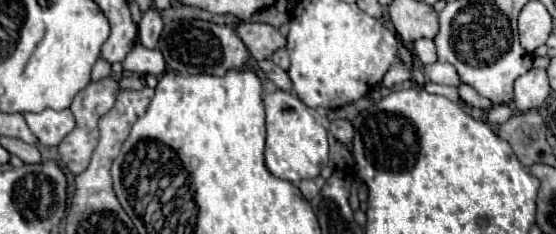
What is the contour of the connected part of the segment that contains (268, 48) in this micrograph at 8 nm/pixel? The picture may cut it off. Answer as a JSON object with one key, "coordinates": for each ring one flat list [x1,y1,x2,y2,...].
{"coordinates":[[238,23,236,33,240,35,254,59,266,59,278,47,286,45,286,39,280,35,280,31,266,23]]}

